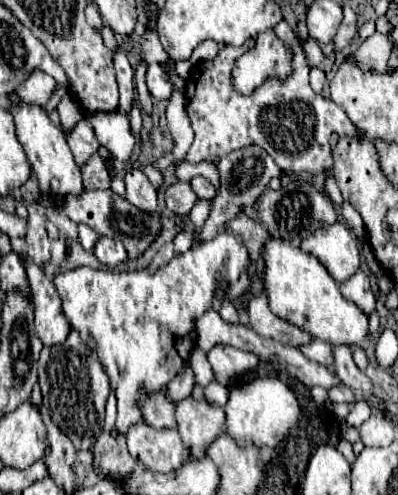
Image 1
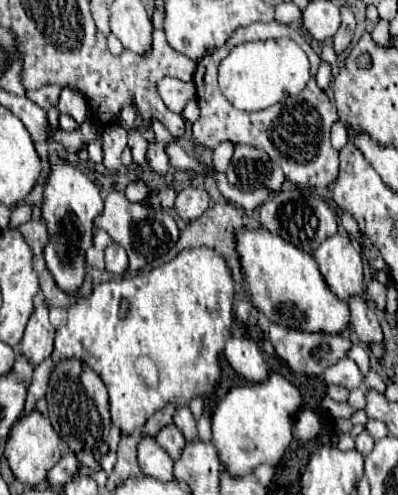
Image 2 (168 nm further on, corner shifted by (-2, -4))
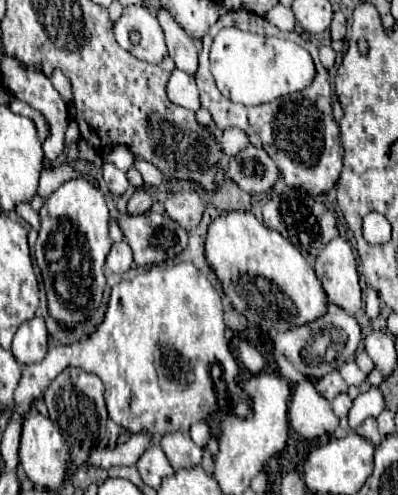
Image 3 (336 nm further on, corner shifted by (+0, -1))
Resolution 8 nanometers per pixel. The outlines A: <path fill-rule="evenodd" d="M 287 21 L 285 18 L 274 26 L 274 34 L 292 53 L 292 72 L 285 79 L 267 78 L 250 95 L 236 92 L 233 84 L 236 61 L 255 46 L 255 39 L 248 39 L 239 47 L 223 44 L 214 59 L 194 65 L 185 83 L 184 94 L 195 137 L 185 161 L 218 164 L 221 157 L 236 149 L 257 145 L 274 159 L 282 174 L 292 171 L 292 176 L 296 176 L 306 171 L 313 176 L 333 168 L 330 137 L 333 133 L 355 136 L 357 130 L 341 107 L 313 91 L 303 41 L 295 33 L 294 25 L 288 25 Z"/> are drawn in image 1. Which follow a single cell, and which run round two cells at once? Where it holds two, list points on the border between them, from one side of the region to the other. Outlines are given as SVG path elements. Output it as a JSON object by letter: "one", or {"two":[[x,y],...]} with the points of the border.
{"A":"one"}

